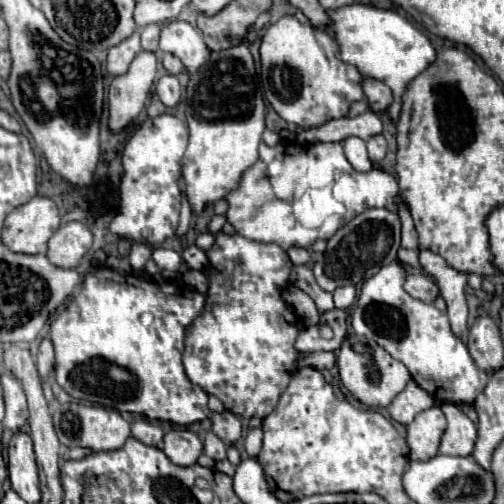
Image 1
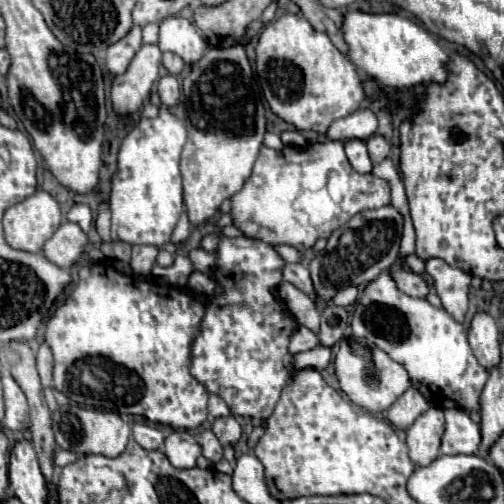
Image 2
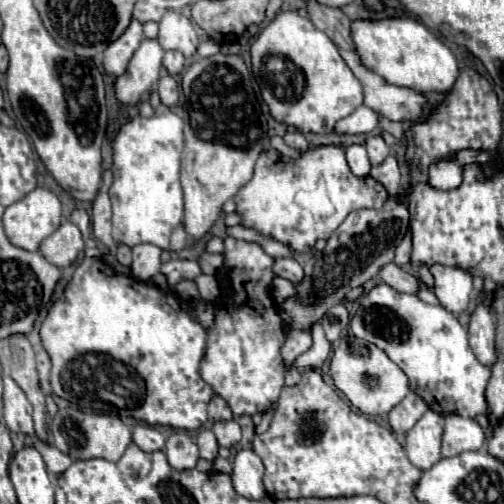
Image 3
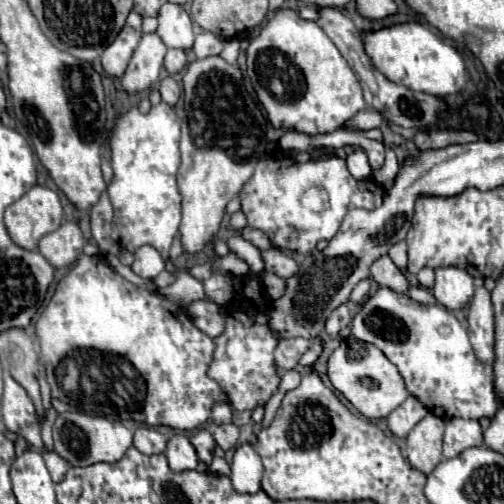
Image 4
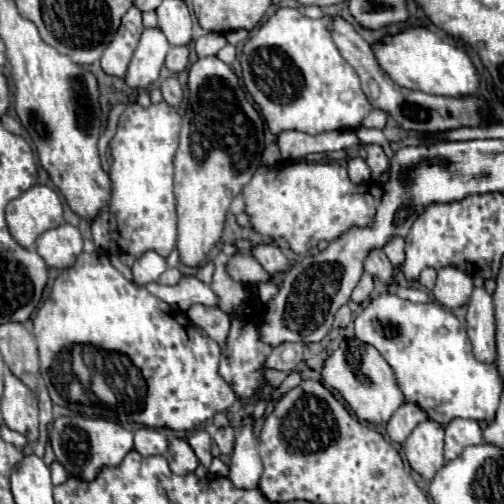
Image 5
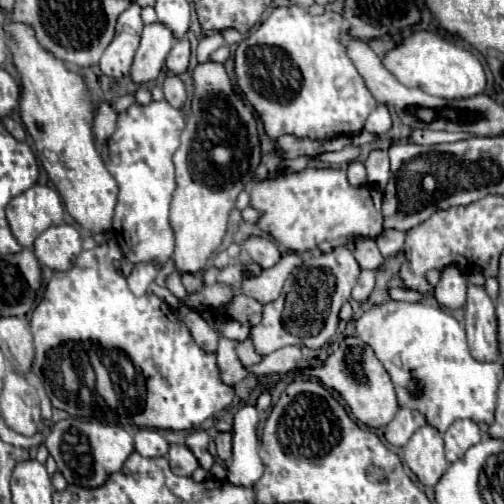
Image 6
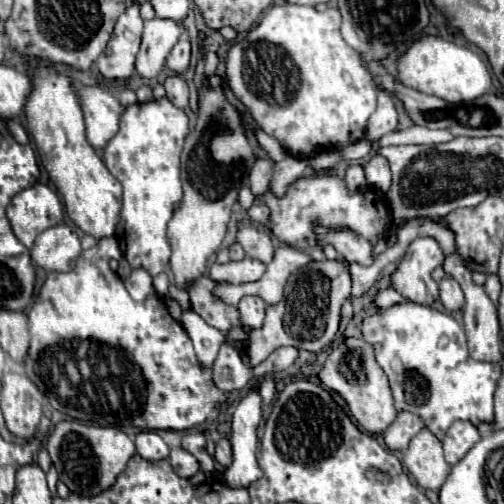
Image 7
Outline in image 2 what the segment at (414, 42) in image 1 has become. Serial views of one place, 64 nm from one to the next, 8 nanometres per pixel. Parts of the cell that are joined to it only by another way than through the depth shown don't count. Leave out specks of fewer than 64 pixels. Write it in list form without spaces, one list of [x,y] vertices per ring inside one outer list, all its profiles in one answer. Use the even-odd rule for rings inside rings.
[[[346,12],[344,14],[344,40],[350,46],[348,58],[350,62],[362,72],[372,78],[380,86],[392,88],[392,90],[404,90],[404,88],[414,88],[414,86],[426,86],[430,82],[444,84],[448,80],[448,64],[450,64],[450,54],[442,50],[442,46],[426,32],[426,28],[410,18],[398,16],[398,14],[366,14],[366,12]]]

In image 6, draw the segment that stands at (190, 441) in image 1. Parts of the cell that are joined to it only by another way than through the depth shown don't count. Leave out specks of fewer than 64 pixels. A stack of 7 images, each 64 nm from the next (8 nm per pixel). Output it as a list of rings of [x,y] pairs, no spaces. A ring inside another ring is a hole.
[[[182,444],[170,446],[170,454],[168,454],[172,472],[176,472],[178,476],[192,476],[192,472],[198,468],[198,460],[196,456]]]

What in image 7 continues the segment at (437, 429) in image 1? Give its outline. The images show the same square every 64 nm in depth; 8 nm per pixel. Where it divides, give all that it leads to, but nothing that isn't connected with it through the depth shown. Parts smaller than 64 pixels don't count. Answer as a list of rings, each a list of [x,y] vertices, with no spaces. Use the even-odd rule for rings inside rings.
[[[426,428],[412,438],[402,456],[402,464],[416,478],[418,486],[426,490],[440,490],[450,472],[450,464],[442,454],[442,442]]]

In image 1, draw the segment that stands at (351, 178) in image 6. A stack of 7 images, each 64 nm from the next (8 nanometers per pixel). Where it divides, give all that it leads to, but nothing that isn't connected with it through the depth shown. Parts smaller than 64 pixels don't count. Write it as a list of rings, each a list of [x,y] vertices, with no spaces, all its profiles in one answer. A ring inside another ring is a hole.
[[[346,138],[344,140],[344,154],[348,158],[348,162],[358,170],[358,172],[370,172],[374,168],[374,164],[368,158],[366,152],[366,142],[362,138]]]

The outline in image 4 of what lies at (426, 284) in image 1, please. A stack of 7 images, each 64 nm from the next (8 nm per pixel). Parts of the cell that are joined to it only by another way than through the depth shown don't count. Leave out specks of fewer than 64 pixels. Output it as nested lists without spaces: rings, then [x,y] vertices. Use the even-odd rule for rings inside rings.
[[[380,256],[380,260],[376,260],[376,264],[372,264],[370,268],[370,276],[386,288],[392,288],[394,292],[406,292],[408,290],[408,280],[406,276],[394,266],[394,262],[388,256]]]

